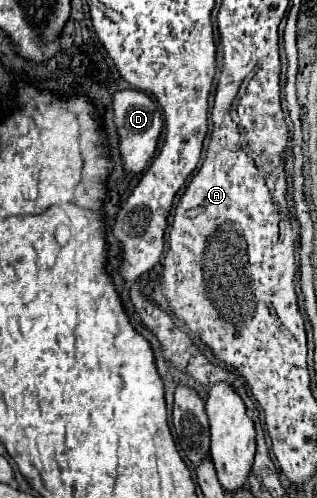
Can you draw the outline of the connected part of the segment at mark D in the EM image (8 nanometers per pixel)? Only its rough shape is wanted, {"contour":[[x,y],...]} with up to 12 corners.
{"contour":[[112,93],[124,173],[152,159],[162,113],[146,93]]}

